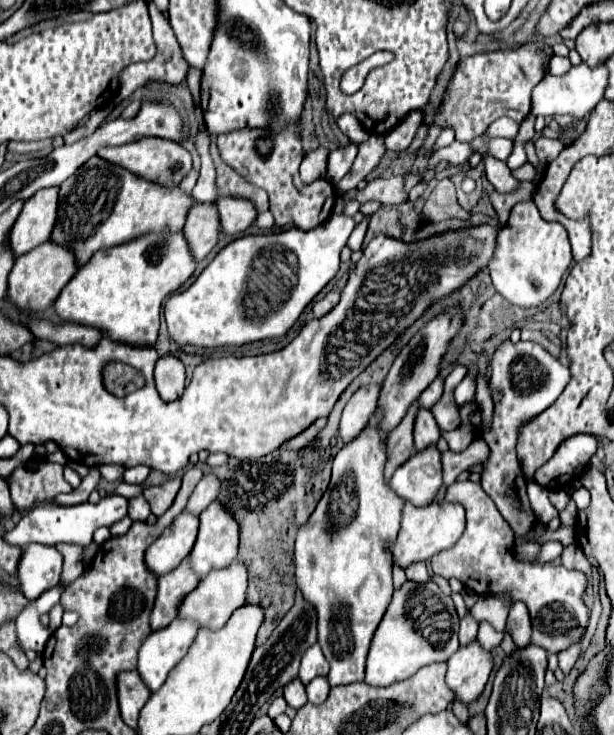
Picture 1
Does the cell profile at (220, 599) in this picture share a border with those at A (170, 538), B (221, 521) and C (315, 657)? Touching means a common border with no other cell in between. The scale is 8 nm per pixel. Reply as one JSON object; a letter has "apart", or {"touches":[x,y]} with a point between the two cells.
{"A":"apart","B":{"touches":[216,569]},"C":"apart"}

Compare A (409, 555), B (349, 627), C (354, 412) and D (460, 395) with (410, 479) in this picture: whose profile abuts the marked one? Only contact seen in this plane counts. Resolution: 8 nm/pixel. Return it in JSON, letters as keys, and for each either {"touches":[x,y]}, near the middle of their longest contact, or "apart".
{"A":{"touches":[417,505]},"B":{"touches":[396,492]},"C":"apart","D":"apart"}

